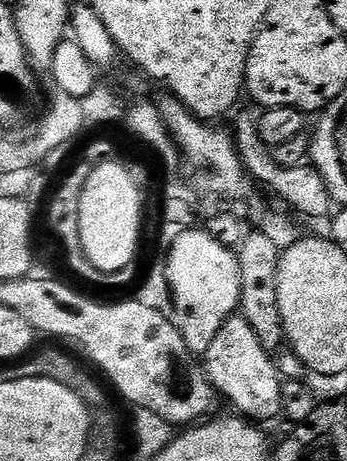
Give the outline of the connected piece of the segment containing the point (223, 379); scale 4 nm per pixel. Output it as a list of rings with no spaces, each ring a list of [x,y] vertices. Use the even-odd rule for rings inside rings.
[[[233,315],[222,324],[221,330],[211,343],[210,349],[202,357],[202,368],[208,374],[208,382],[217,394],[233,405],[239,416],[253,422],[272,421],[282,413],[282,380],[273,354],[258,341],[254,327],[246,319]]]

